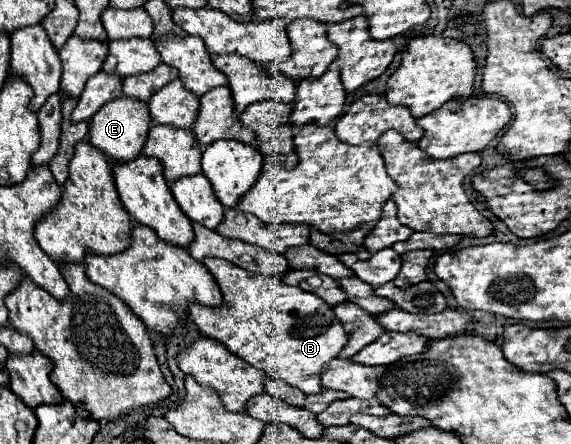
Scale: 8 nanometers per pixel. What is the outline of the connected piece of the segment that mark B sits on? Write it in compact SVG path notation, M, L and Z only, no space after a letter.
M207 258L203 264L213 274L223 294L223 304L217 308L191 304L189 314L199 330L225 344L253 368L263 370L269 378L281 378L305 394L321 392L321 374L349 340L333 308L311 292L283 284L273 276L247 272L229 260Z

